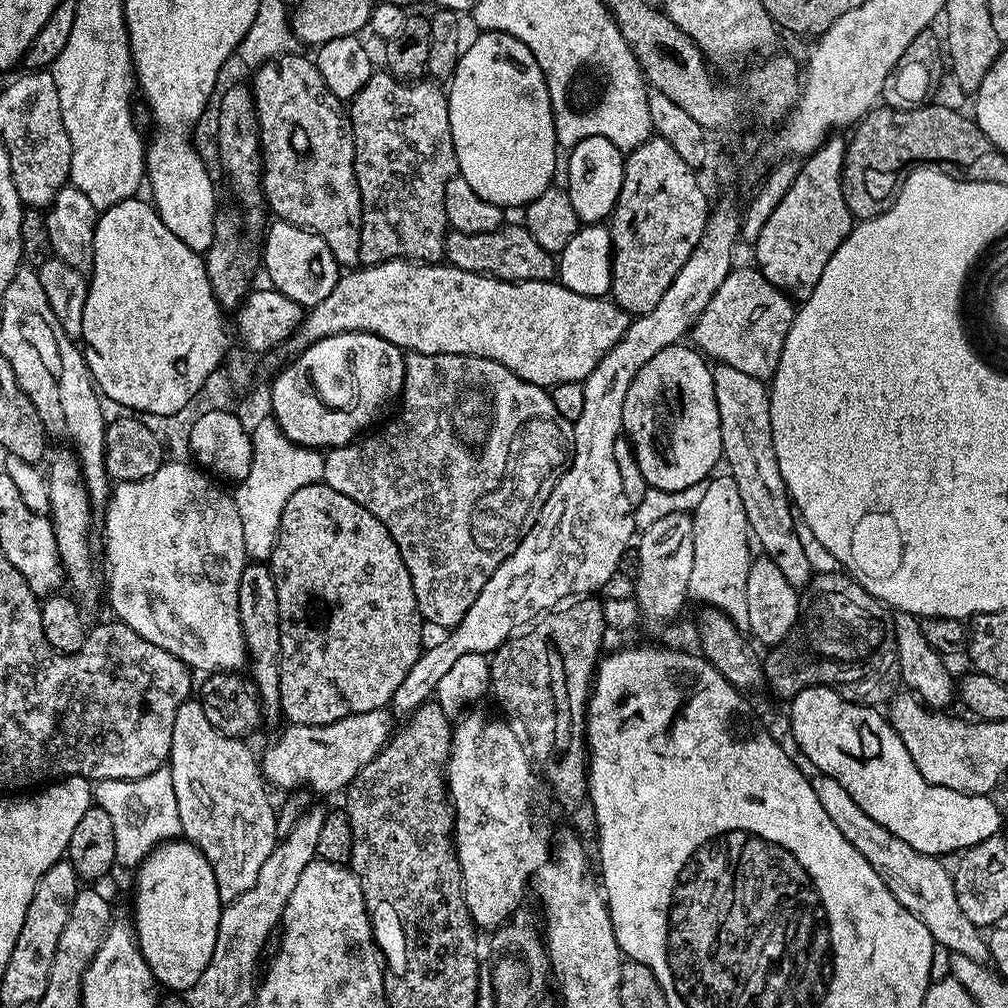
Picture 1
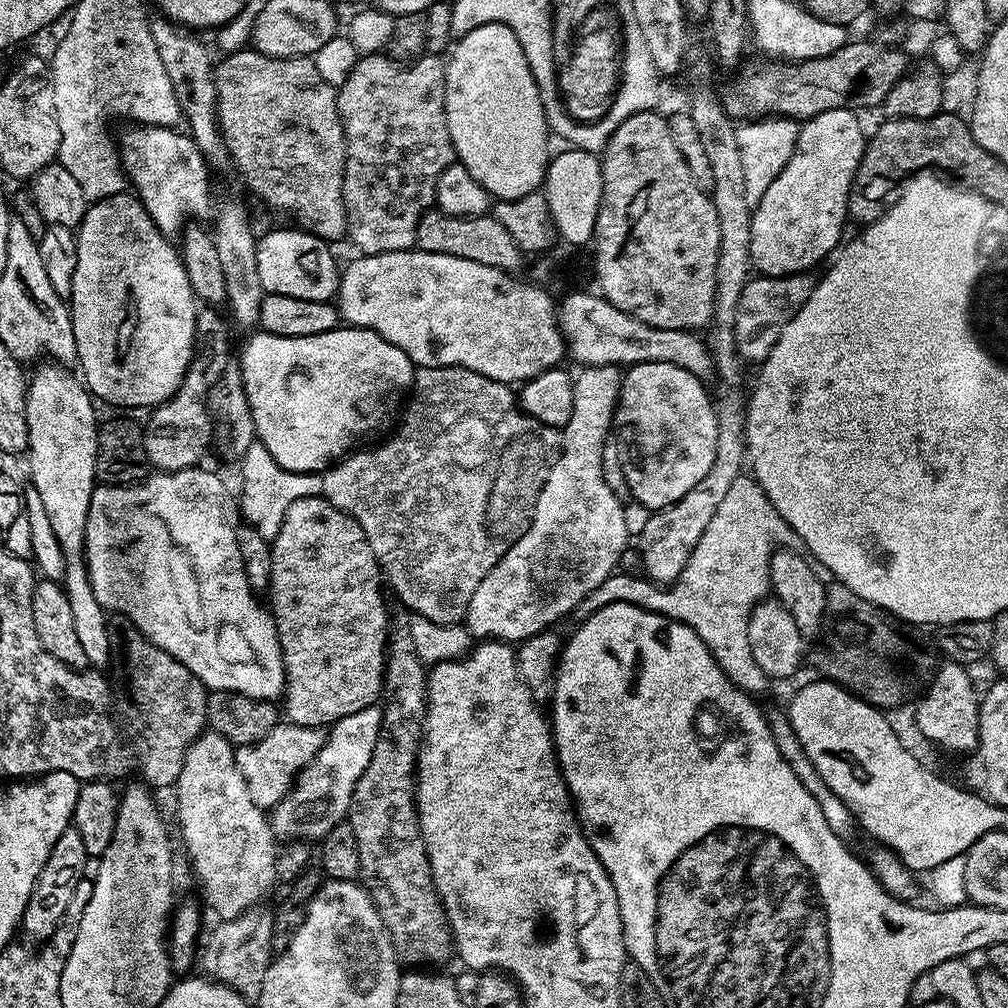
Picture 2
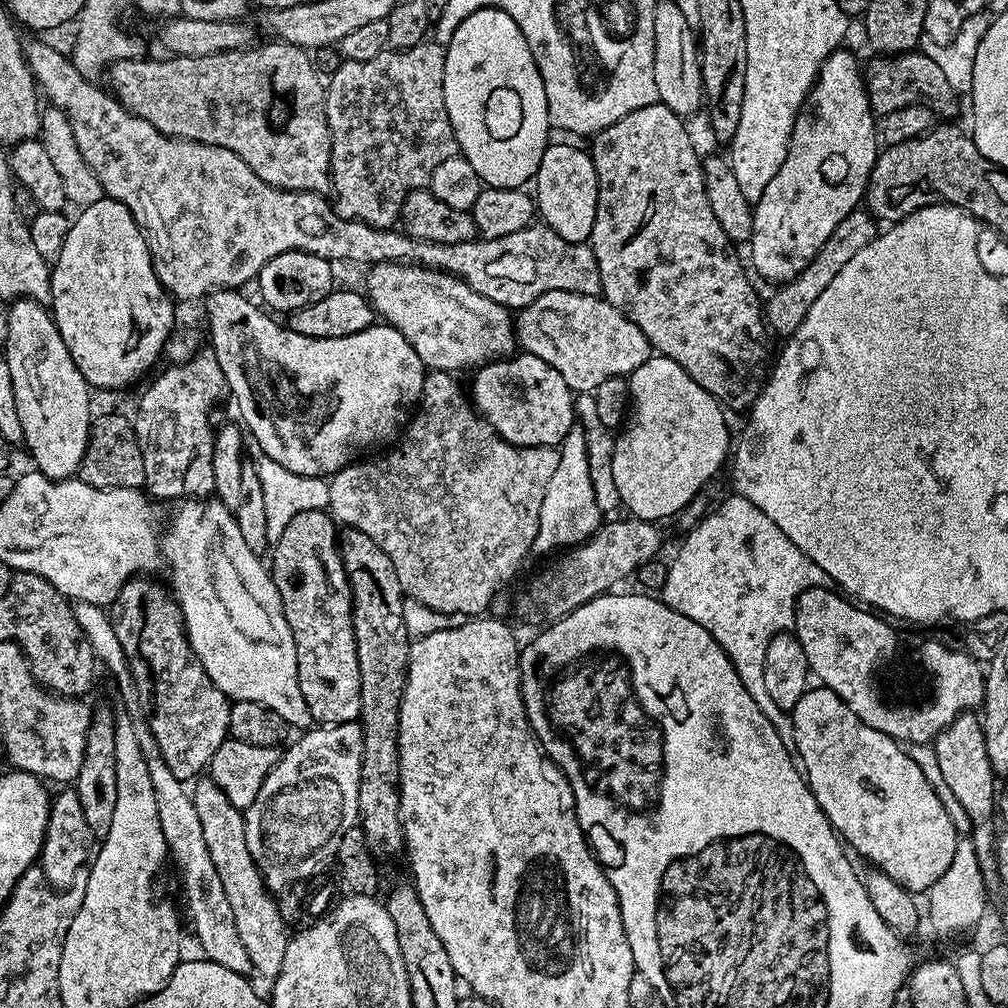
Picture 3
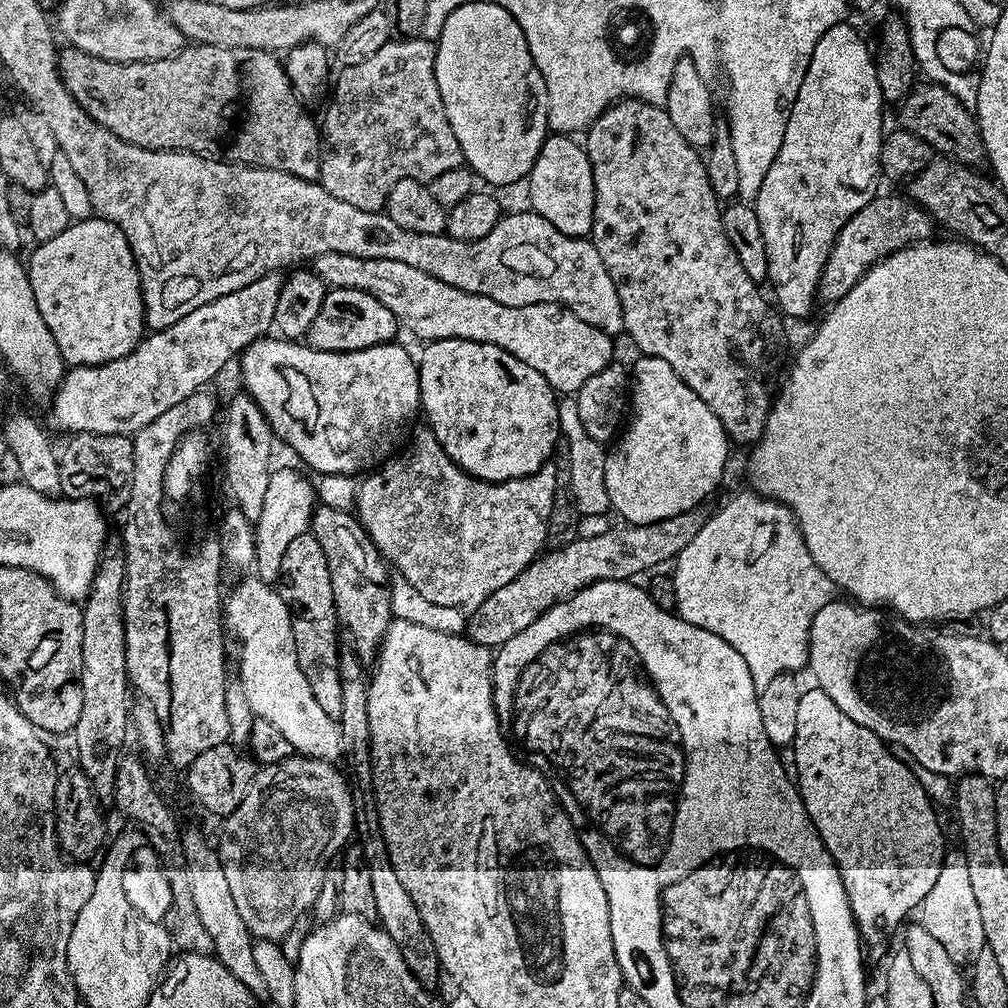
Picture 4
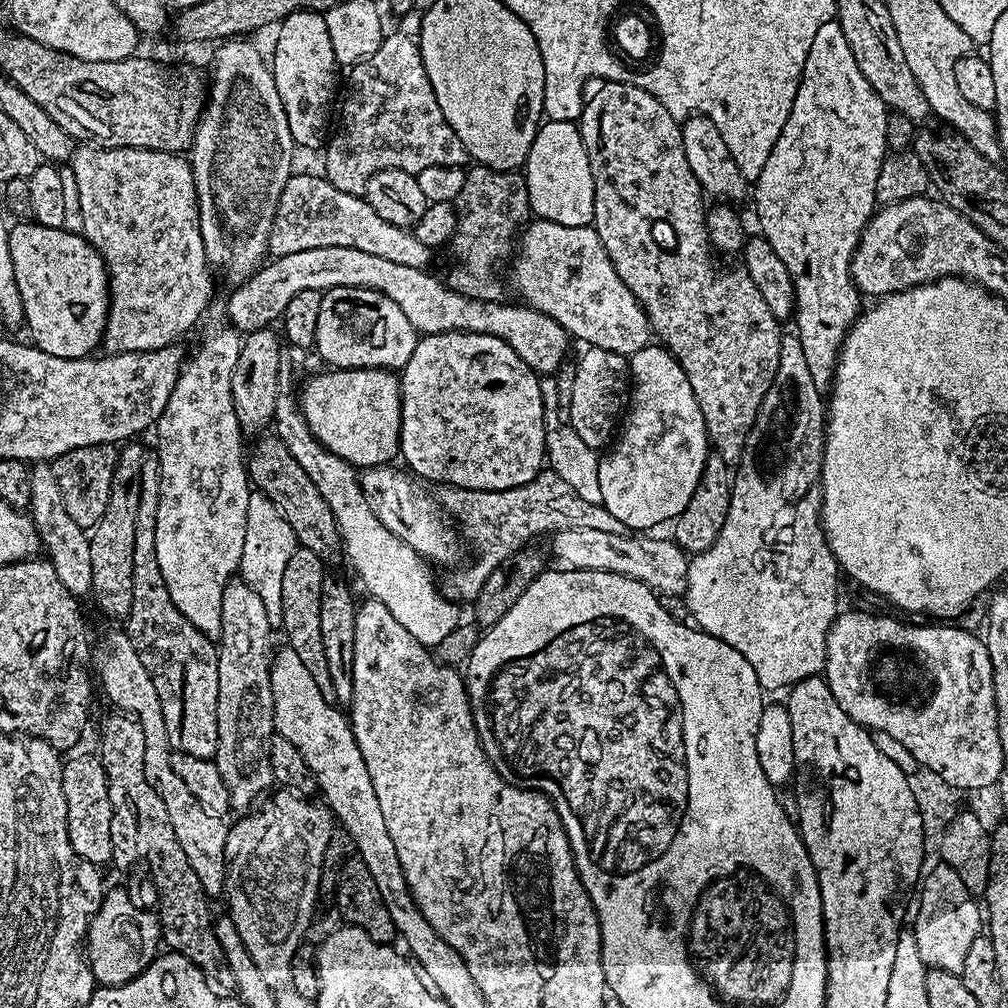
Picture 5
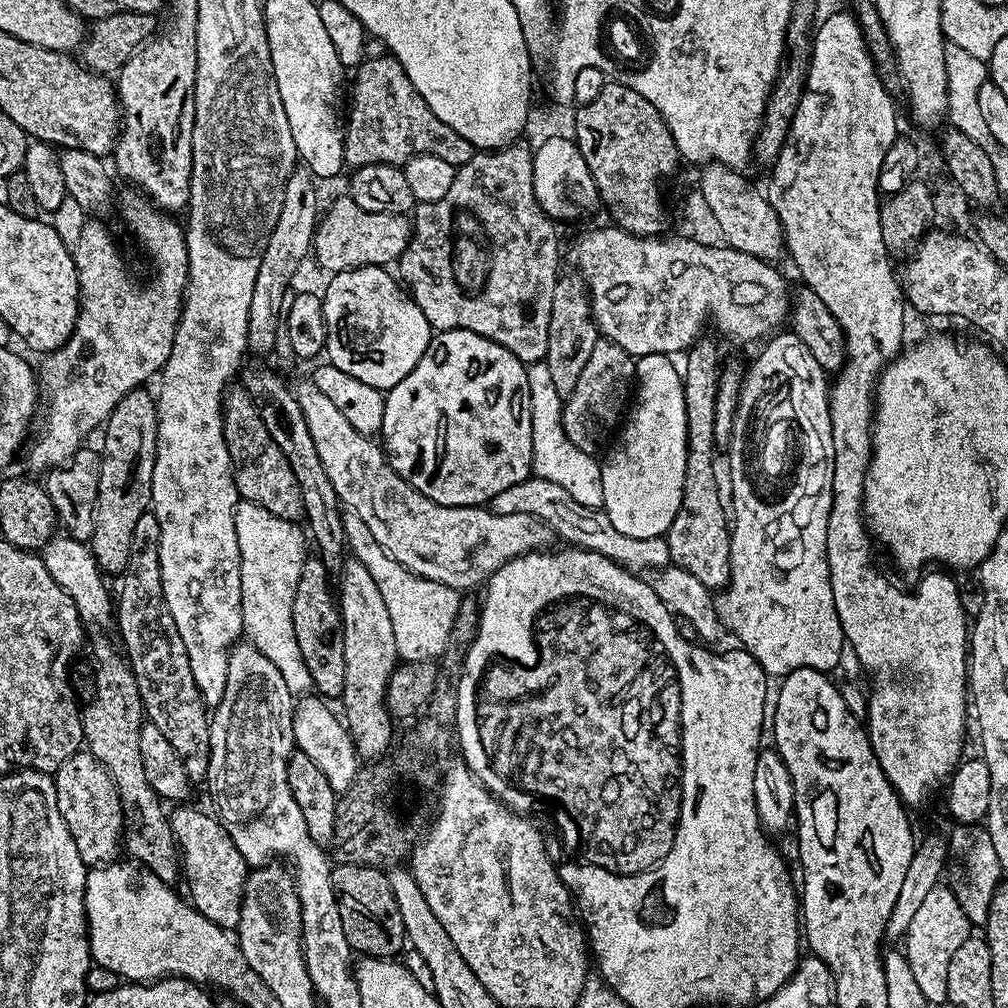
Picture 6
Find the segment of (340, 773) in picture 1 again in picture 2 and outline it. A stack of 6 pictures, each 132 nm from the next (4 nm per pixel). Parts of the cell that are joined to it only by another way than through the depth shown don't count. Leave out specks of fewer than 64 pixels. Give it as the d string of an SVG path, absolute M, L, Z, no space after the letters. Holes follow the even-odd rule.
M281 722L276 724L274 730L270 730L270 734L266 734L266 738L262 738L258 743L239 745L236 748L235 760L238 762L238 768L242 771L243 776L248 779L248 789L250 790L250 798L254 798L254 806L265 810L275 808L277 802L283 796L288 795L298 773L313 760L318 754L318 750L322 750L325 739L324 728L311 728L310 726Z

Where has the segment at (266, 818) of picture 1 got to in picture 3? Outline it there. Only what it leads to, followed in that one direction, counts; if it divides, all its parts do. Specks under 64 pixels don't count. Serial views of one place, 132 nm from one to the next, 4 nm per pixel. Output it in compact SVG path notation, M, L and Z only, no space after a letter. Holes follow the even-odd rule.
M201 779L196 786L196 790L191 791L192 802L202 822L204 842L236 919L238 938L249 954L253 973L265 976L265 981L271 982L282 968L282 958L286 958L290 931L284 925L284 916L280 913L279 906L272 901L275 899L265 887L260 872L246 849L243 813L229 802L211 779Z

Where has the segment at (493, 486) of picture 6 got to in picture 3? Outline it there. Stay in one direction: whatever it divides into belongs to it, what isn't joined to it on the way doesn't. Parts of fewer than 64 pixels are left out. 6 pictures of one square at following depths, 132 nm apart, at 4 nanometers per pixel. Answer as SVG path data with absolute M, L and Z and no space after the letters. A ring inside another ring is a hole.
M521 351L519 355L501 358L475 369L472 392L470 388L474 407L506 442L519 448L555 449L563 444L566 434L577 423L576 404L572 401L573 390L566 386L562 374L558 374L554 366L542 362L542 358L525 351ZM496 380L500 380L497 388ZM496 396L504 407L504 420L500 417Z

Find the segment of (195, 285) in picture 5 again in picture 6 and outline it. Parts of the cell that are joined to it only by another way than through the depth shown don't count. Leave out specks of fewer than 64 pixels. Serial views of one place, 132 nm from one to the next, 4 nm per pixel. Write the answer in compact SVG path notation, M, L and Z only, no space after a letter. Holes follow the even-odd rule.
M128 190L124 197L119 197L118 212L124 215L130 231L136 235L138 243L144 247L146 255L152 259L152 268L156 277L143 288L132 281L112 236L103 228L101 221L89 219L82 230L82 238L70 249L72 264L78 274L80 287L80 309L76 315L76 325L70 338L60 348L47 353L38 364L38 384L42 389L43 399L48 399L48 421L44 424L44 433L36 440L32 449L29 447L28 464L41 474L59 468L85 443L84 440L92 431L99 429L107 421L108 415L122 402L127 392L141 387L145 382L157 375L170 358L170 350L174 346L174 334L180 321L180 310L184 306L184 288L188 284L188 247L184 241L185 229L176 221L175 215L163 208L156 207L151 200L139 191Z

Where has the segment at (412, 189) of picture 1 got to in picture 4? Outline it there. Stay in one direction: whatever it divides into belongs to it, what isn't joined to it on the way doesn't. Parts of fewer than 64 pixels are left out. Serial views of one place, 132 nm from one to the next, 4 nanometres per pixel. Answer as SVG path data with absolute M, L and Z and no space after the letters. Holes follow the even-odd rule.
M393 38L389 40L382 50L377 50L366 62L358 62L358 66L339 69L340 77L335 77L334 87L331 89L332 101L324 112L322 120L322 147L320 149L320 175L318 183L324 187L334 198L342 198L342 202L350 202L350 206L358 206L358 210L367 212L381 211L387 205L390 186L394 182L402 182L402 178L427 182L438 178L438 174L446 174L446 170L454 170L464 164L462 146L458 146L458 138L454 138L454 130L450 126L450 118L446 118L446 106L442 102L442 90L438 90L436 77L436 46L431 40L423 38Z

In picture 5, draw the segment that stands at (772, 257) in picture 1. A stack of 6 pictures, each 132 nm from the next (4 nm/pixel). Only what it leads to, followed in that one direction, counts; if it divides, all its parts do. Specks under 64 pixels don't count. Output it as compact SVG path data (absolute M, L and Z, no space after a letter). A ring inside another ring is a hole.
M833 18L818 26L810 54L806 54L806 66L800 76L790 118L786 118L786 126L782 126L782 134L778 134L778 142L774 142L774 150L770 150L770 158L766 158L766 166L762 166L762 174L758 174L754 182L754 192L756 188L759 231L768 239L770 246L774 246L774 254L782 258L794 282L794 332L800 337L810 376L821 394L832 387L840 348L862 311L862 293L852 280L852 255L868 219L878 207L876 183L878 170L889 151L886 138L889 119L890 112L884 107L882 98L878 98L870 82L862 78L862 70L858 70L858 62L854 62L850 42L846 42L840 23Z

